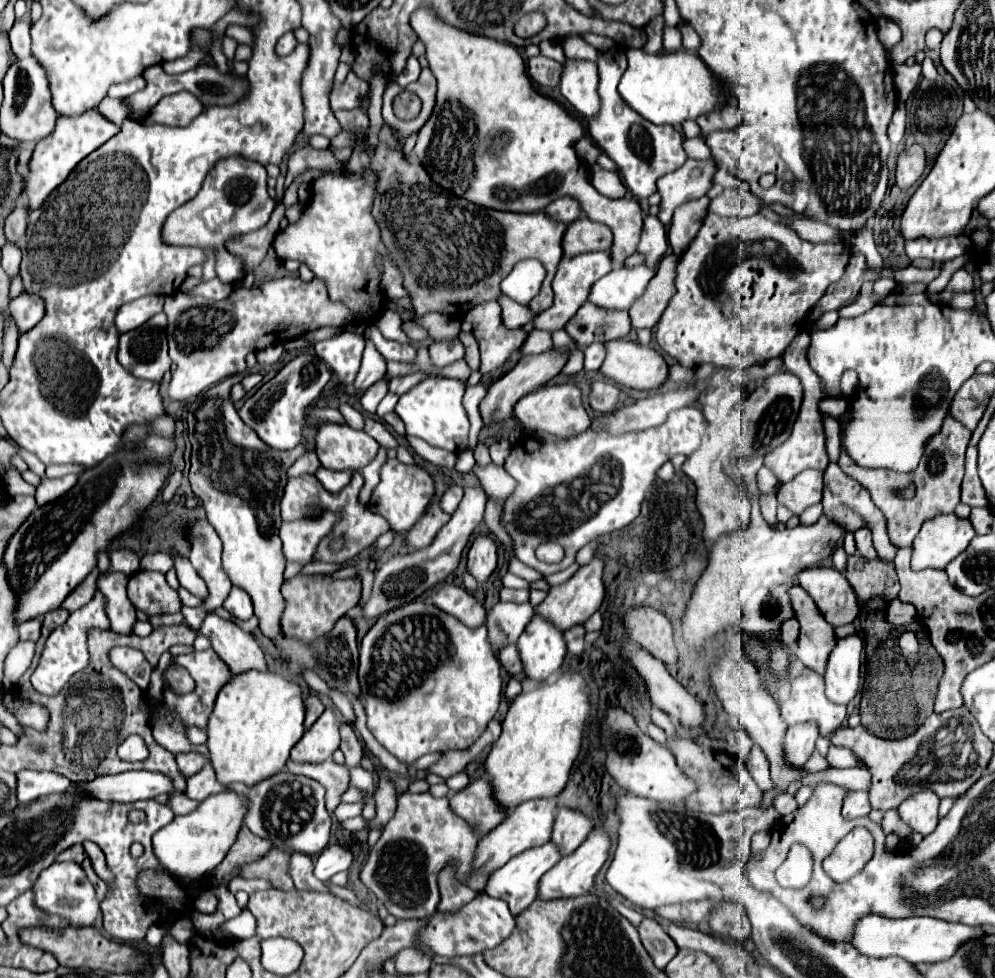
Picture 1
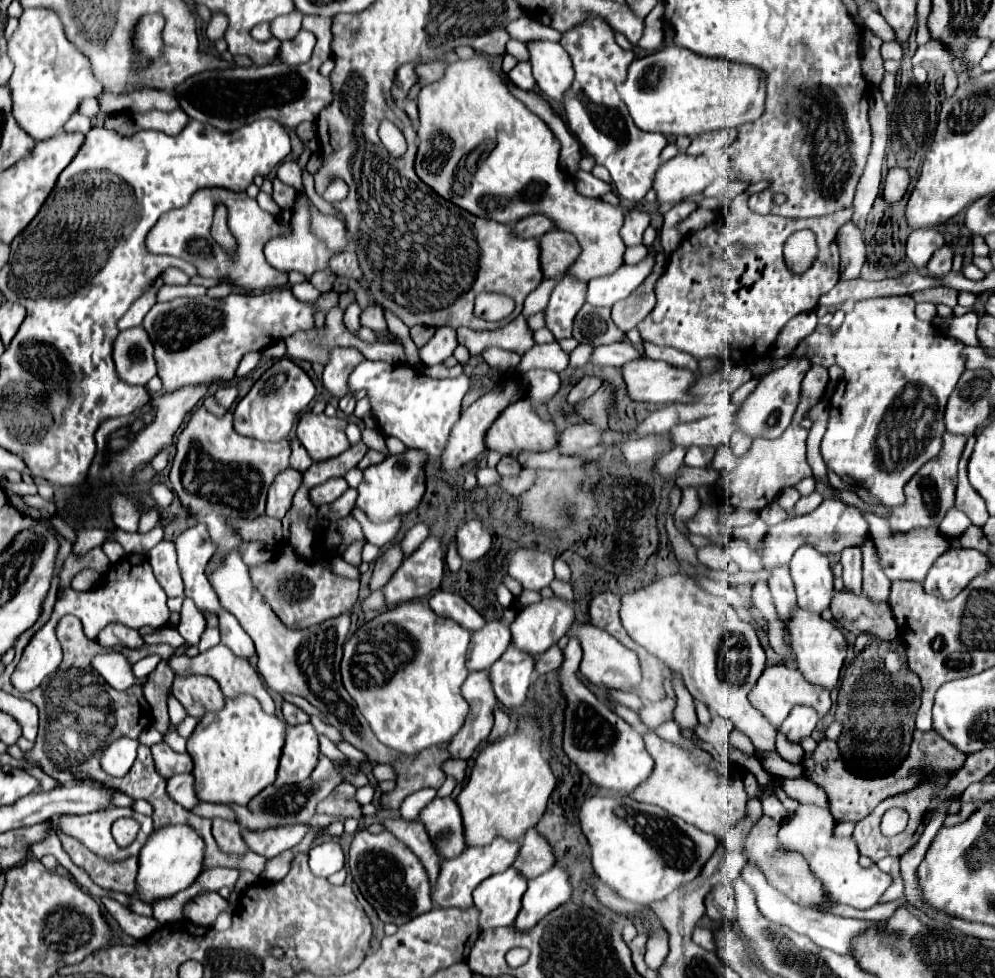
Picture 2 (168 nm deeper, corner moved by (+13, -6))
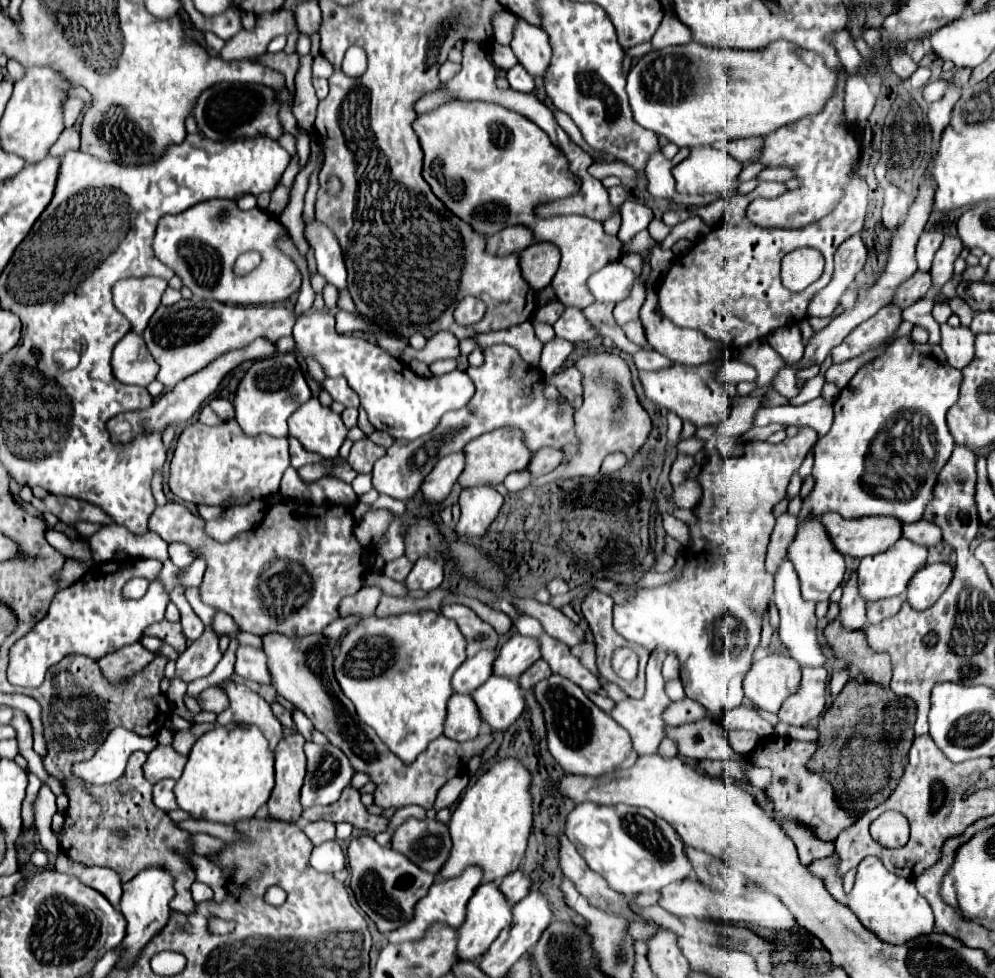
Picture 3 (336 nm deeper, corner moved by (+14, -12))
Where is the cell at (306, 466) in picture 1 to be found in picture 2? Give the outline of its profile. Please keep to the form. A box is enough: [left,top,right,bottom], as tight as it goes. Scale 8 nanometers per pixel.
[291,438,313,472]

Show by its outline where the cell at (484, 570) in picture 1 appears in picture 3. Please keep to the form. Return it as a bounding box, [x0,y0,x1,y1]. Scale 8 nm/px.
[456,488,504,540]

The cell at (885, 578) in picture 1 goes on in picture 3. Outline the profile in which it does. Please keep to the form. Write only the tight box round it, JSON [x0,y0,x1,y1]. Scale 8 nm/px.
[824,618,892,686]

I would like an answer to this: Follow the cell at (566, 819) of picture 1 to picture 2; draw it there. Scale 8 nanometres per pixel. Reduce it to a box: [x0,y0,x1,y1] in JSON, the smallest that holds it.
[513,830,555,878]

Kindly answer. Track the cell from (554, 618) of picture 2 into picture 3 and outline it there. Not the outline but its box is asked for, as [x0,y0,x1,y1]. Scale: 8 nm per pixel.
[494,634,542,678]

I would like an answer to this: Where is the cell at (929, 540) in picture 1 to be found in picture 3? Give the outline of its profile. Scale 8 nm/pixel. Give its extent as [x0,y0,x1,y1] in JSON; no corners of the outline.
[858,538,928,602]

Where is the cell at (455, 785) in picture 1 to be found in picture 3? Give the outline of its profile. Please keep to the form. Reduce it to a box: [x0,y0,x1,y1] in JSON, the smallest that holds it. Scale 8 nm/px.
[444,694,484,742]

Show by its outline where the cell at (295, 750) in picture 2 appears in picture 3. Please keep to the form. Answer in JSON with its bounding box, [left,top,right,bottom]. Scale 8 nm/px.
[268,732,306,822]

